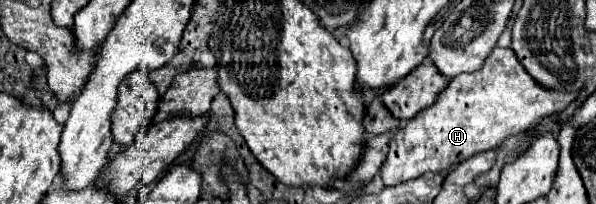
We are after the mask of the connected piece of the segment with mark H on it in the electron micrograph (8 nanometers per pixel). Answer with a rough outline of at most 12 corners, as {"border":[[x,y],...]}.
{"border":[[512,48],[452,78],[396,132],[396,186],[498,148],[576,92],[538,84]]}

